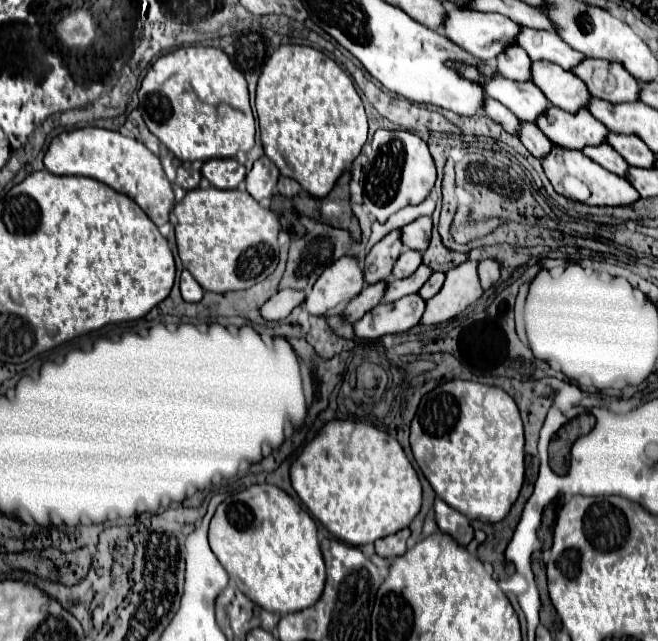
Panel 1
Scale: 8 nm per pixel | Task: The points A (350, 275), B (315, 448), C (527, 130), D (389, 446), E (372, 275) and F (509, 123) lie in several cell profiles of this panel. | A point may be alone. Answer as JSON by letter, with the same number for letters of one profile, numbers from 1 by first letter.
{"A":1,"B":2,"C":3,"D":2,"E":4,"F":5}

